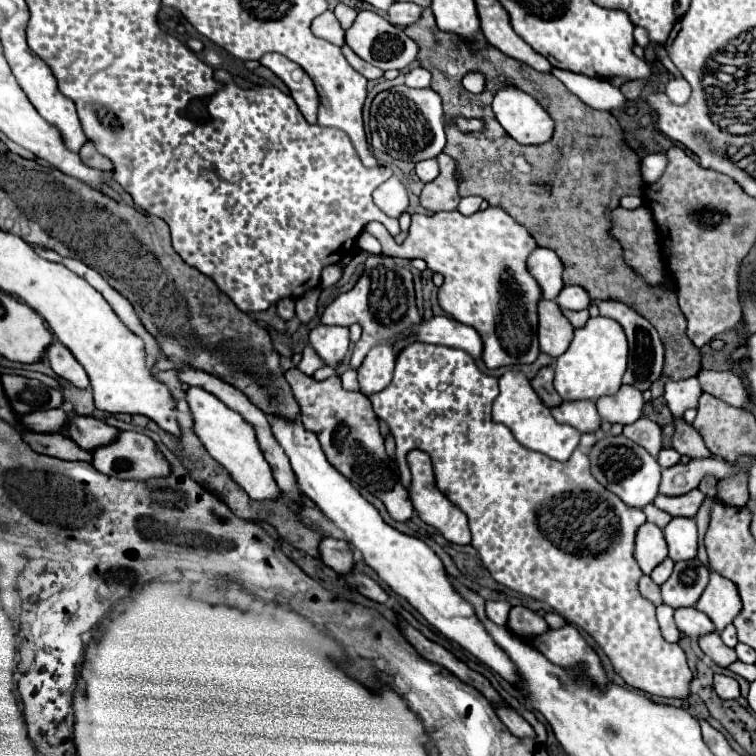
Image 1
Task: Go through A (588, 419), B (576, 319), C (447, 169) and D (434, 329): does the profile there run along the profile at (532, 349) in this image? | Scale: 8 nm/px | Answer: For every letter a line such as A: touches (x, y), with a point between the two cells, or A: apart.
A: apart
B: apart
C: touches (442, 211)
D: touches (470, 326)

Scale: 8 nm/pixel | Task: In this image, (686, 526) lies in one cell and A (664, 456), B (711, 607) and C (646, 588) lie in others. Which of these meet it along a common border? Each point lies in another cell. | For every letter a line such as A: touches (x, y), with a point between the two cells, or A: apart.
A: apart
B: apart
C: apart

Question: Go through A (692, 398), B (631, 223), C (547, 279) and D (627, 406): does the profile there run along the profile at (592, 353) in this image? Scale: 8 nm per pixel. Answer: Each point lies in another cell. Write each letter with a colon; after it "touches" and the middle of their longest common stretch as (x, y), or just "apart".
A: apart
B: apart
C: apart
D: touches (610, 394)

